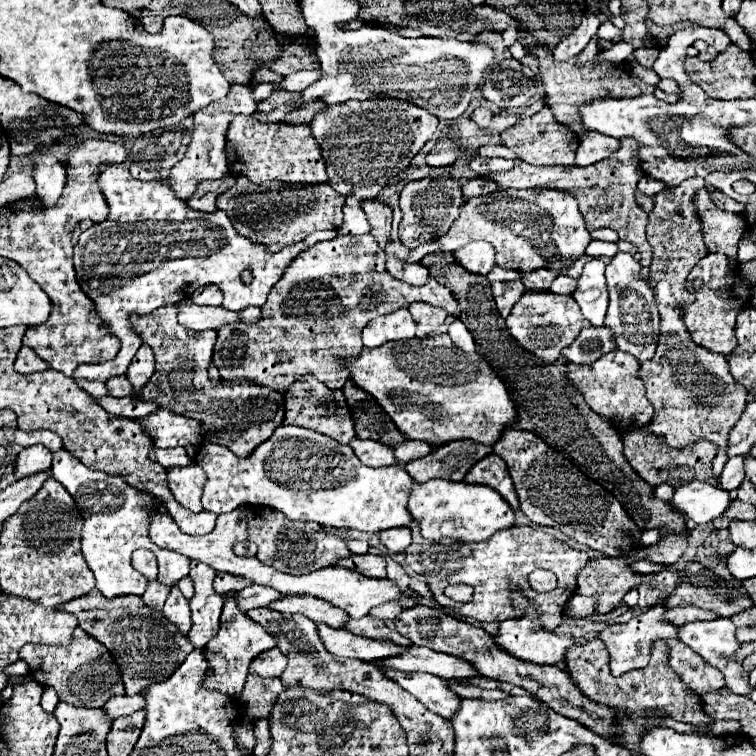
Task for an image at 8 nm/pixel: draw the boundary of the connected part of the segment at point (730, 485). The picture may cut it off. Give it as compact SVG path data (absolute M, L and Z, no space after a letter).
M735 456L735 458L729 458L721 476L719 476L719 484L723 490L731 492L731 490L737 490L745 480L745 470L743 470L743 456Z

